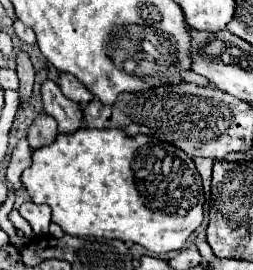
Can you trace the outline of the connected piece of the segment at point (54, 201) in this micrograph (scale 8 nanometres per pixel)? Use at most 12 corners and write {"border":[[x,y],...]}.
{"border":[[118,128],[58,134],[22,174],[70,236],[182,250],[192,158]]}

